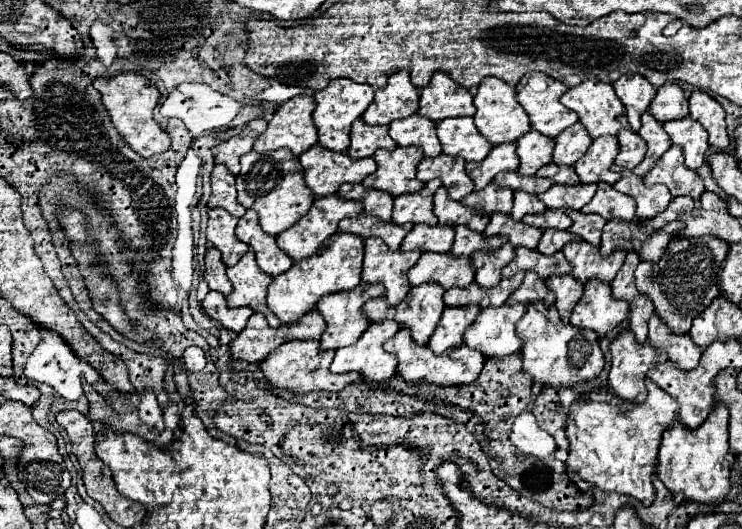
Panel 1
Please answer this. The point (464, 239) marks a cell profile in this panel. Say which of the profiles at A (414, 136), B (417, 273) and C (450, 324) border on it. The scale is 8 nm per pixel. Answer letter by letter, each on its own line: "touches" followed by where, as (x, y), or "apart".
A: apart
B: touches (459, 255)
C: apart

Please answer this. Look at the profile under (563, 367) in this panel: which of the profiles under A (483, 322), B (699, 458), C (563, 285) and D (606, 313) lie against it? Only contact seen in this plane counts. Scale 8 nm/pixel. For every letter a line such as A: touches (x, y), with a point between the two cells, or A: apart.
A: touches (517, 333)
B: apart
C: touches (559, 315)
D: touches (585, 328)

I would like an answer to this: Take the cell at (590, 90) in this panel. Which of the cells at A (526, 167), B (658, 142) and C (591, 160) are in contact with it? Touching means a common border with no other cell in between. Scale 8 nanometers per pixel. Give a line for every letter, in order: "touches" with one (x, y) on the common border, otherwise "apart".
A: apart
B: apart
C: touches (604, 135)

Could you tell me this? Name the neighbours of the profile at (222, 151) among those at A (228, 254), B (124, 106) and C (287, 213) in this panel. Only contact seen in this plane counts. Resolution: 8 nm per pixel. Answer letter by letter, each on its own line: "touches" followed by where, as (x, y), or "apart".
A: apart
B: apart
C: touches (239, 161)

